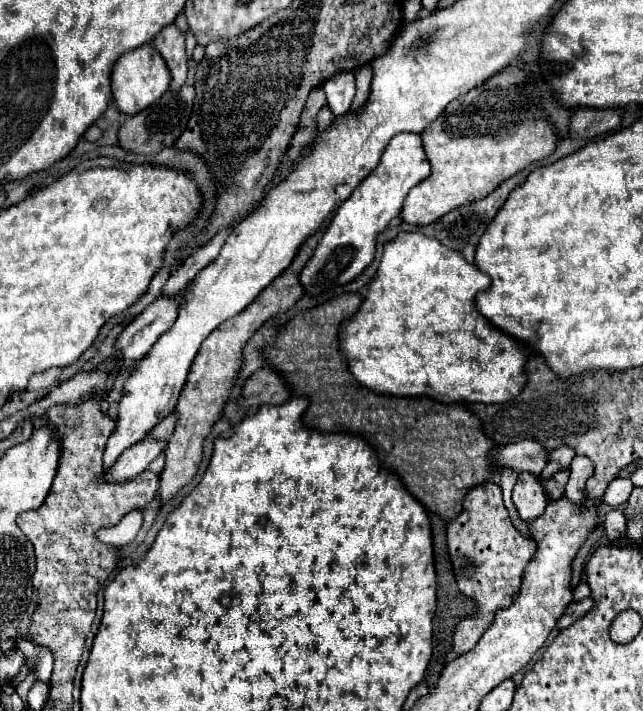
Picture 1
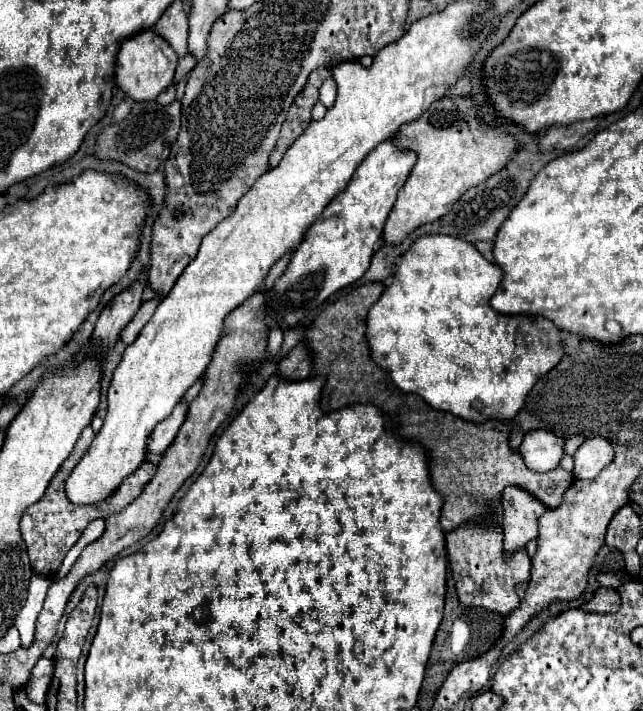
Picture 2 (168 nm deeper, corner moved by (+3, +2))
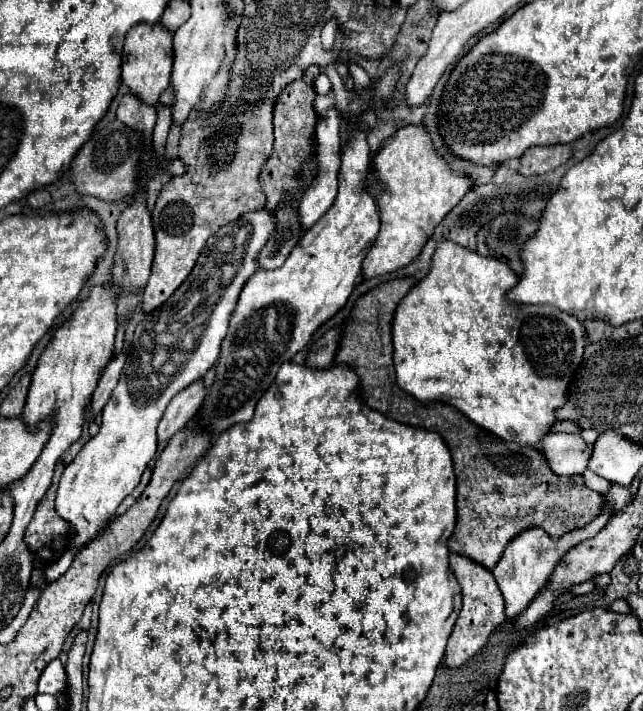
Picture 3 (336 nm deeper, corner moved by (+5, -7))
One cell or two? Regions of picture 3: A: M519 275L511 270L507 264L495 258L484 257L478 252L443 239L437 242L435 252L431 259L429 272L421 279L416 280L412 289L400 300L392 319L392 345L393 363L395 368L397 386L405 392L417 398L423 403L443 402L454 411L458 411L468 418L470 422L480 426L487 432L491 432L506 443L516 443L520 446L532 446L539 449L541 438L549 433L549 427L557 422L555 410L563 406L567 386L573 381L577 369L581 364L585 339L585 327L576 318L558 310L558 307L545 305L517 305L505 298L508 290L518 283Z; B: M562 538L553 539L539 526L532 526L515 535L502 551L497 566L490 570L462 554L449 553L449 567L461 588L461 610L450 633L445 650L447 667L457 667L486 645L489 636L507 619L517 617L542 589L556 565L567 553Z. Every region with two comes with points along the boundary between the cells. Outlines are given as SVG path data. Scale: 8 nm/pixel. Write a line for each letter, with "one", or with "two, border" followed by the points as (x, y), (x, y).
A: one
B: two, border (492, 570), (491, 574), (503, 596), (504, 612), (507, 618)

